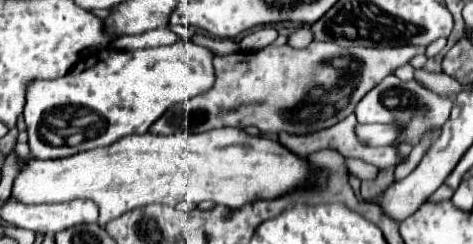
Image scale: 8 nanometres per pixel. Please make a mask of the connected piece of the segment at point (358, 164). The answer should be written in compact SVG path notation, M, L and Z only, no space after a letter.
M346 159L346 165L348 165L348 171L360 179L374 179L378 175L378 169L374 165L360 159Z

